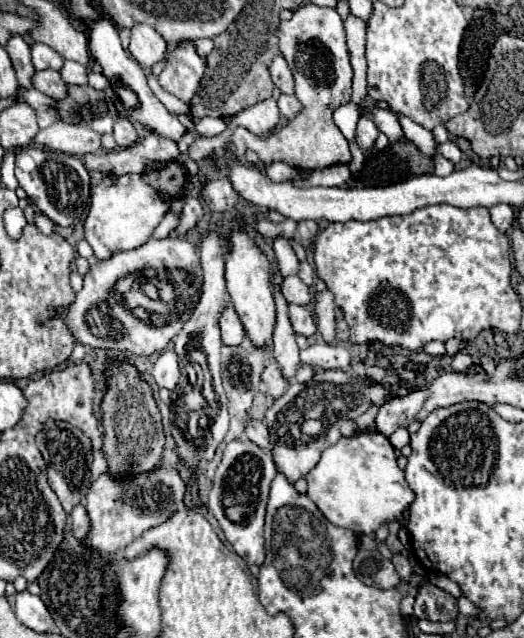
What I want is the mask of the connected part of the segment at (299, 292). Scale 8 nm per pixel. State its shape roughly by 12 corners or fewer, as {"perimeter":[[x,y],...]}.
{"perimeter":[[298,275],[284,277],[282,295],[288,303],[308,305],[310,289]]}

